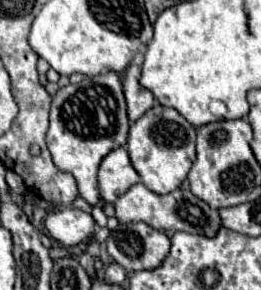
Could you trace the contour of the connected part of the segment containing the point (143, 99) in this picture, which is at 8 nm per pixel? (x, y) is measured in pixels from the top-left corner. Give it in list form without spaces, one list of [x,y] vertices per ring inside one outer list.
[[[130,64],[126,74],[124,74],[124,82],[122,82],[124,84],[124,96],[126,96],[126,104],[128,104],[130,122],[136,122],[154,104],[154,94],[150,90],[142,88],[138,78],[140,78],[140,66]]]

